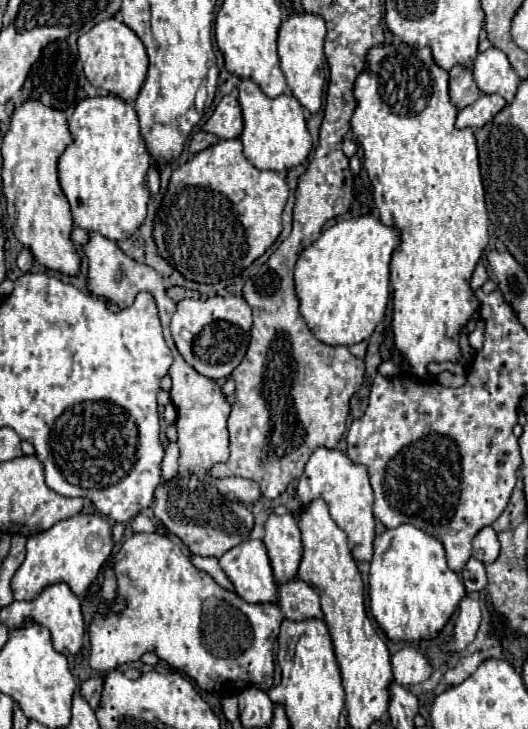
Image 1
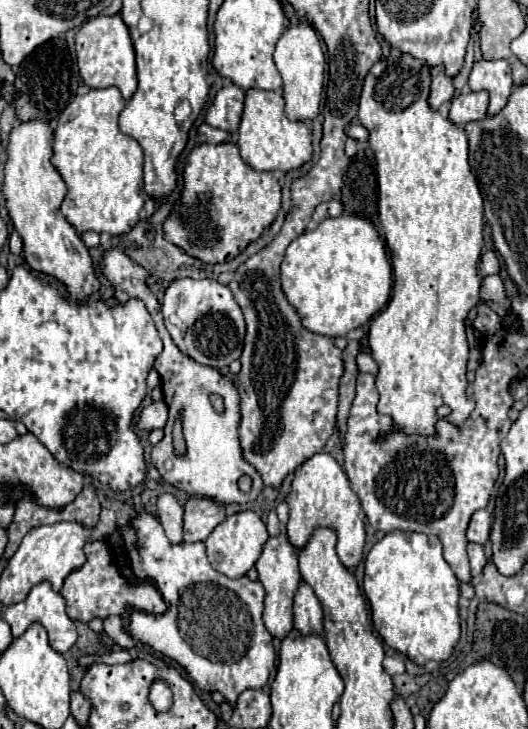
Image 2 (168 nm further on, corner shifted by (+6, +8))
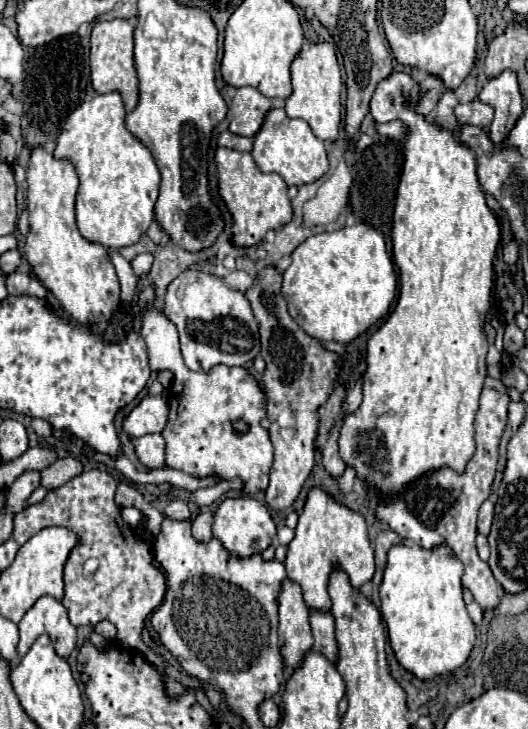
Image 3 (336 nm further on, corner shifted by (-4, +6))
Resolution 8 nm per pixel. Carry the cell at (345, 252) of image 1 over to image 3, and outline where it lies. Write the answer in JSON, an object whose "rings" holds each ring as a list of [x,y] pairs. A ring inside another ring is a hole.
{"rings":[[[356,224],[304,240],[292,252],[292,262],[282,276],[282,296],[290,316],[308,336],[346,344],[390,310],[396,284],[384,236],[368,224]]]}

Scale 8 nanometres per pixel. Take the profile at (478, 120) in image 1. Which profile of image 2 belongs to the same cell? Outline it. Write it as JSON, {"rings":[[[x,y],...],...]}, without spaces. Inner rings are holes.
{"rings":[[[464,92],[458,94],[450,108],[450,120],[454,124],[468,124],[472,120],[480,120],[488,110],[488,92]]]}

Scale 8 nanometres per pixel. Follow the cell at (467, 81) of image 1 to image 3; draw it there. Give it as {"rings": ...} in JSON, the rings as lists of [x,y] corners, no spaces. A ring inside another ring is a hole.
{"rings":[[[426,76],[420,80],[420,102],[416,104],[416,112],[422,116],[428,116],[436,104],[440,94],[444,92],[444,84],[436,76]]]}

